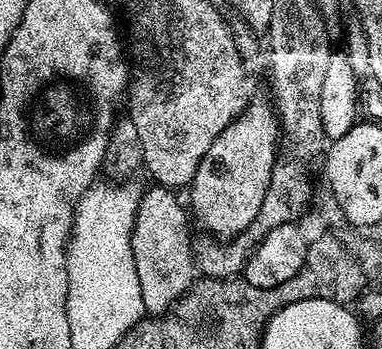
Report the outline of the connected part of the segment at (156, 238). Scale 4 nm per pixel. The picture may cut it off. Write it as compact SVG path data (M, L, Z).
M151 185L139 197L139 208L131 234L133 265L137 269L137 285L141 285L141 301L146 314L158 317L167 312L197 278L196 256L193 254L191 231L187 228L189 211L169 187Z

